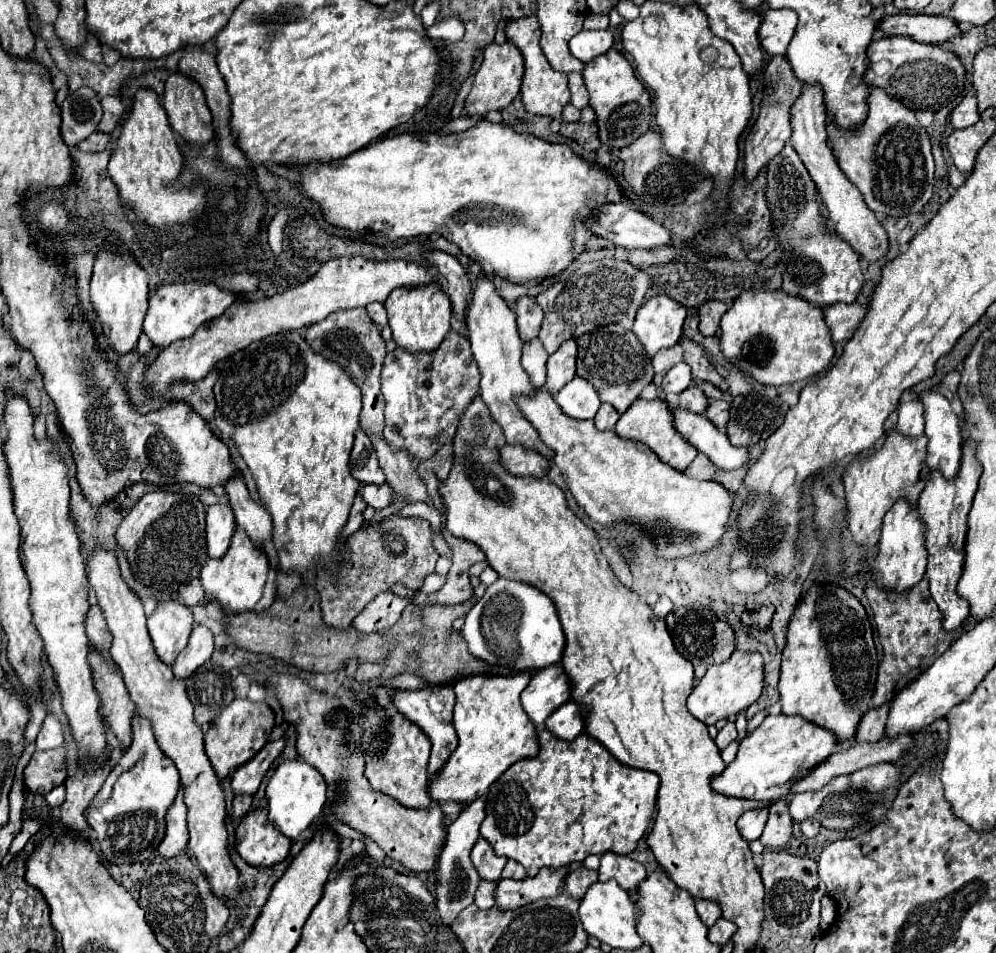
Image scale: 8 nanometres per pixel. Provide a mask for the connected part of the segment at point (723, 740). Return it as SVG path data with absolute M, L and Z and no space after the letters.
M728 723L724 729L718 731L718 735L716 735L716 745L718 745L718 749L722 751L722 749L724 749L726 745L730 745L734 739L736 739L736 725L734 725L734 723Z

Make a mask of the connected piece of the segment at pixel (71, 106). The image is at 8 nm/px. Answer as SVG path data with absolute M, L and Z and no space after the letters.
M90 87L72 91L62 103L62 139L68 147L78 145L98 129L102 105L98 93Z

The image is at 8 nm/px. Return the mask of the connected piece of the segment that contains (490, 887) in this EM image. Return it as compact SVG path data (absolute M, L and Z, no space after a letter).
M480 881L478 891L476 891L476 901L474 901L480 909L488 909L496 903L496 899L494 899L496 885L498 885L498 881Z

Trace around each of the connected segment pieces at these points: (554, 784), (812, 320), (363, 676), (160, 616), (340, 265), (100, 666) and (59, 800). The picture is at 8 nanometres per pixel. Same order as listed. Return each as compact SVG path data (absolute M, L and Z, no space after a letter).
M548 729L538 733L540 753L534 759L522 759L514 763L486 795L486 819L480 825L480 835L492 845L494 853L516 859L524 865L530 877L538 875L542 867L564 867L574 861L584 861L588 855L616 853L630 855L636 849L638 839L646 833L660 779L658 775L622 765L616 761L604 745L588 735L578 735L574 741L562 741Z
M782 289L744 291L724 313L720 331L724 357L762 385L800 383L826 371L836 353L822 309Z
M362 663L360 667L358 667L358 671L356 671L356 679L358 681L372 681L372 679L378 679L380 675L382 675L382 665L378 665L378 663Z
M166 599L156 605L154 613L148 617L148 631L156 653L164 663L172 665L178 653L186 647L192 623L190 607L174 599Z
M340 257L326 261L308 281L298 283L272 297L262 297L256 301L234 301L220 317L204 323L194 337L178 339L170 349L160 351L156 361L146 373L146 383L150 383L150 397L160 397L168 385L174 381L198 381L220 361L246 349L250 343L260 341L268 335L282 331L296 331L326 319L332 311L366 307L368 303L384 303L386 297L396 287L416 287L432 281L440 281L428 267L410 261L366 261L364 257Z
M90 645L88 659L94 673L94 687L100 695L100 715L116 735L120 749L126 751L132 743L132 717L136 707L122 681L122 673L112 657L100 655L94 645Z
M64 785L52 789L52 791L46 795L48 807L50 807L50 809L58 809L58 807L64 803L64 797L66 797L66 787L64 787Z

